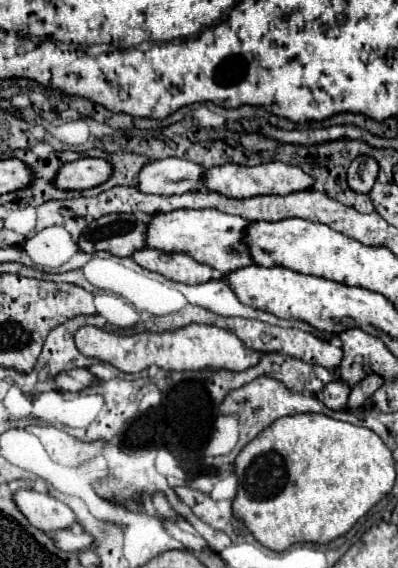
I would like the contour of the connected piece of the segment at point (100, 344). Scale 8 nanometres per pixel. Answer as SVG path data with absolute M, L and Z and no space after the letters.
M186 325L176 331L166 333L136 333L132 337L112 335L98 327L80 327L76 331L76 347L82 355L114 365L124 373L140 373L150 365L156 365L166 371L202 371L202 369L228 369L244 371L260 363L262 353L248 349L242 339L232 331L220 329L214 325Z

